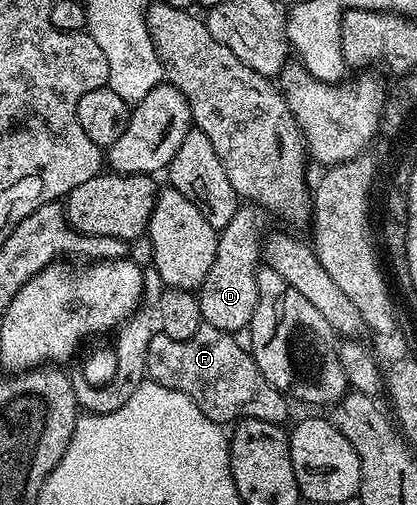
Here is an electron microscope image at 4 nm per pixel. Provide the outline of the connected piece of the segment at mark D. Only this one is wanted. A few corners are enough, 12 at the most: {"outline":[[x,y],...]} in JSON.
{"outline":[[242,204],[219,230],[202,322],[235,333],[259,299],[266,214]]}

